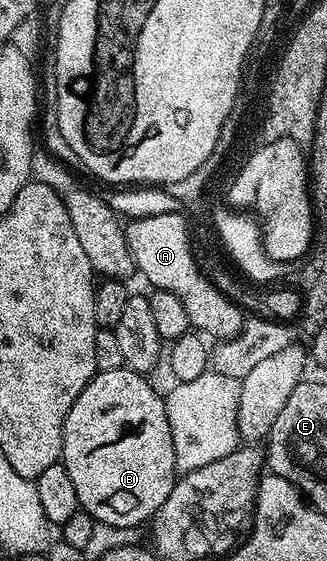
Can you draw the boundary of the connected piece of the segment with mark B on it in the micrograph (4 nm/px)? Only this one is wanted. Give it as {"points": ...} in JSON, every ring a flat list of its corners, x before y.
{"points":[[125,366,98,372,84,386,80,398,72,402,62,427,61,464,72,478,79,509,99,525,135,528,149,521,164,506,179,475,176,450,172,446,172,426,168,426,165,399,146,381,143,373]]}

